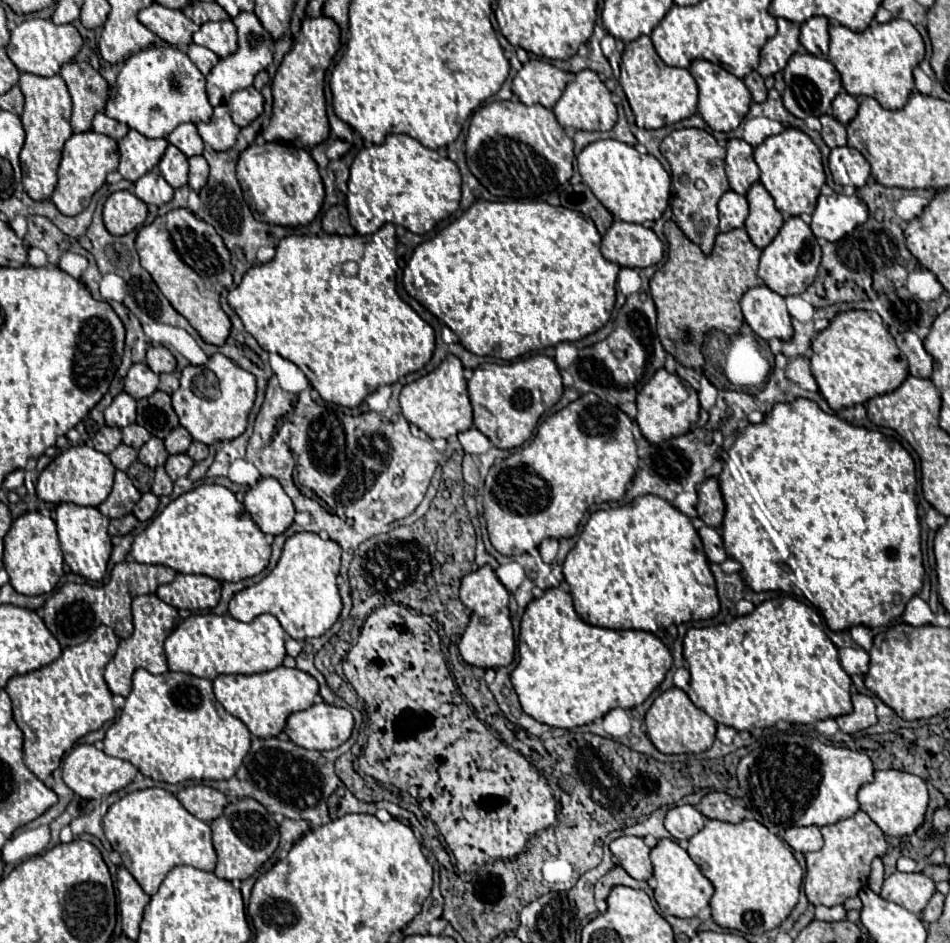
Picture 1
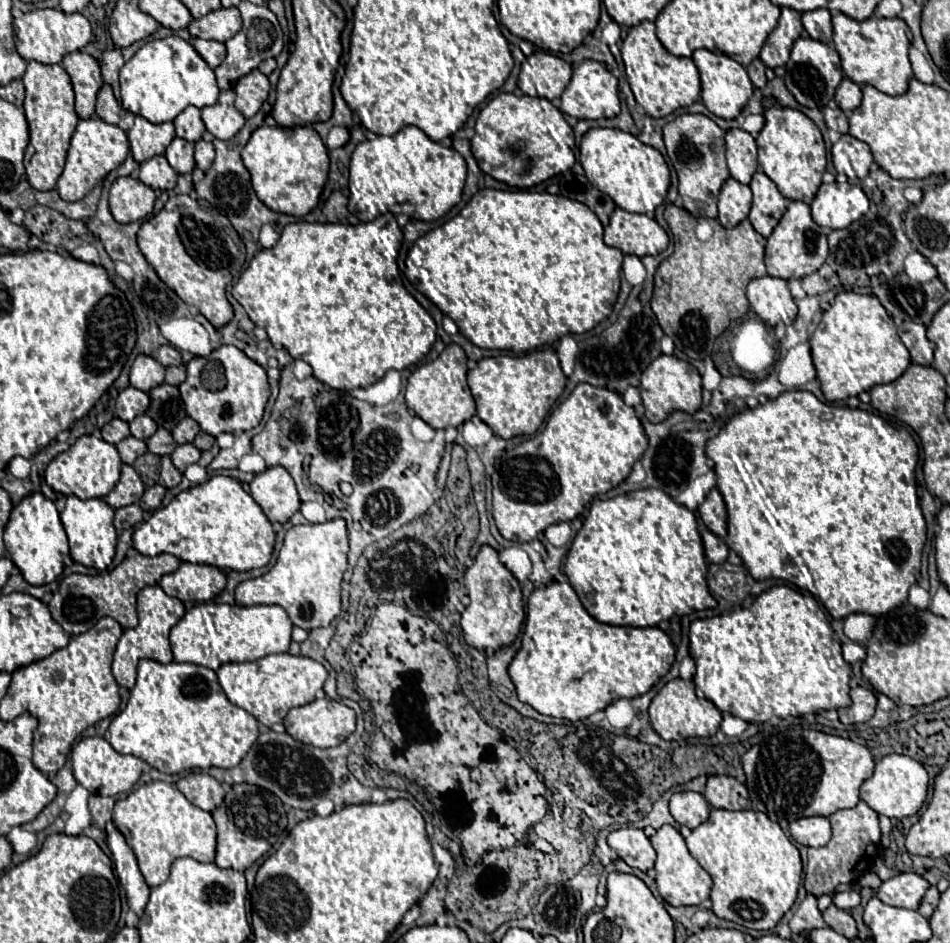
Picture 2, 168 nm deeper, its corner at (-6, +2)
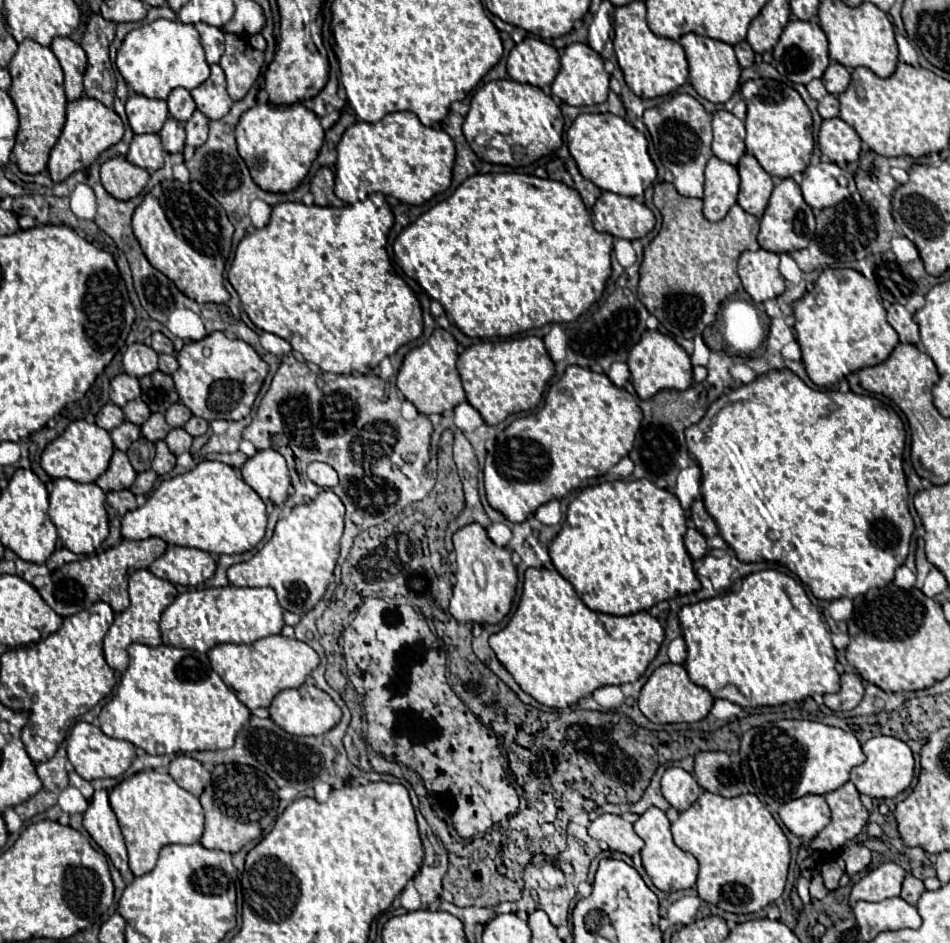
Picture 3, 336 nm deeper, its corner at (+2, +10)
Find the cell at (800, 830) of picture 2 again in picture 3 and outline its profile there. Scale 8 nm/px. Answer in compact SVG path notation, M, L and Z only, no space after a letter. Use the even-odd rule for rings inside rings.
M804 795L780 805L778 815L782 823L796 835L804 839L816 837L830 823L830 809L824 795Z

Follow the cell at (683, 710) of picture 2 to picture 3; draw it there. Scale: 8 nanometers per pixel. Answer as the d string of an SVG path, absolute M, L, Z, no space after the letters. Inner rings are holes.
M666 663L654 669L654 673L648 677L640 691L640 711L654 723L692 723L704 719L712 705L714 697L706 687L700 687L688 679L688 673L684 665Z

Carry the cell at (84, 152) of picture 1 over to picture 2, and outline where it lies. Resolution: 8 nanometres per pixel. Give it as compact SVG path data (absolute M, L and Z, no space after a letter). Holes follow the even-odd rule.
M82 119L72 135L66 167L56 185L60 197L68 203L84 199L84 195L88 195L92 187L96 187L96 183L102 181L102 177L106 177L110 171L118 169L124 163L128 153L130 153L128 137L118 125L108 125L102 119Z

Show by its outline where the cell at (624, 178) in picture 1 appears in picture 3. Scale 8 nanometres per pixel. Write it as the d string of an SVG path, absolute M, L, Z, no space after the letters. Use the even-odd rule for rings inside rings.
M582 113L566 131L566 143L580 173L602 191L640 197L656 179L656 167L648 155L644 133L612 113Z

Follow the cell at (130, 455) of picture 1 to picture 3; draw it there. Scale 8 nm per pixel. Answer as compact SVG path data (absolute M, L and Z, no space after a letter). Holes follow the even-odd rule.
M124 421L120 427L112 429L110 435L112 435L112 441L114 441L116 449L126 451L130 447L130 443L140 437L140 427L134 425L134 423L130 423L130 421Z

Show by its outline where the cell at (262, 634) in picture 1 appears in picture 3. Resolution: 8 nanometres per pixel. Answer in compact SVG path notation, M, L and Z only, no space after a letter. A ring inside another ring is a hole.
M206 587L206 589L190 589L180 593L162 613L160 619L160 631L164 645L170 647L182 647L182 649L196 649L200 653L208 653L212 647L220 643L254 643L262 637L276 635L284 627L282 621L282 607L276 599L276 593L272 587Z

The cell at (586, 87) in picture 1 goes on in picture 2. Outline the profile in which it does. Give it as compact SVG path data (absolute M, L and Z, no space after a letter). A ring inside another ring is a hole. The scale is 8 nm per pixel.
M584 61L574 67L570 85L560 97L560 111L574 119L612 119L620 113L618 99L618 79L602 67L598 61Z

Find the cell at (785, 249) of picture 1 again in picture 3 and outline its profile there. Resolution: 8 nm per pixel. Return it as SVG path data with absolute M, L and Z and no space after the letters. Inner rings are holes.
M792 177L788 179L778 179L772 191L772 197L768 201L768 207L760 219L760 233L758 233L758 243L766 251L774 253L790 253L796 249L804 249L810 243L810 237L814 237L814 215L808 203L802 197L800 187Z

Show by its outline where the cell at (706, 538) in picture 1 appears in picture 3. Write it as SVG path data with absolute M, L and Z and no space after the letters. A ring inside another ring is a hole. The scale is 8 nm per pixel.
M694 527L688 529L688 533L686 533L686 537L684 537L684 543L686 543L686 549L688 549L688 553L690 553L692 559L702 559L702 557L706 557L706 553L708 553L706 537L700 535Z

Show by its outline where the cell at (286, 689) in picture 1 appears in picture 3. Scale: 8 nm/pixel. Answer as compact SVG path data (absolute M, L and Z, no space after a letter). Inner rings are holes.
M268 635L254 643L222 643L208 651L212 669L220 675L220 679L234 689L236 697L250 709L268 707L276 693L284 689L294 689L304 683L304 679L318 667L318 653L304 641L290 639L284 635Z

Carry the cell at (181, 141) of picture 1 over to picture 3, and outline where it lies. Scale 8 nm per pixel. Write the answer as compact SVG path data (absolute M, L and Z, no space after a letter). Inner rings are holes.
M184 87L172 89L166 101L168 101L170 115L172 115L174 119L178 119L178 121L188 121L188 119L192 117L194 109L196 109L196 103L194 103L190 91L184 89Z

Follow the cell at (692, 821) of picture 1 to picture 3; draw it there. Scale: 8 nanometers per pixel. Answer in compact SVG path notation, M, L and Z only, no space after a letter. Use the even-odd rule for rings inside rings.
M668 767L662 775L662 795L666 801L678 809L688 809L702 793L702 787L696 783L692 773L684 771L682 767Z

